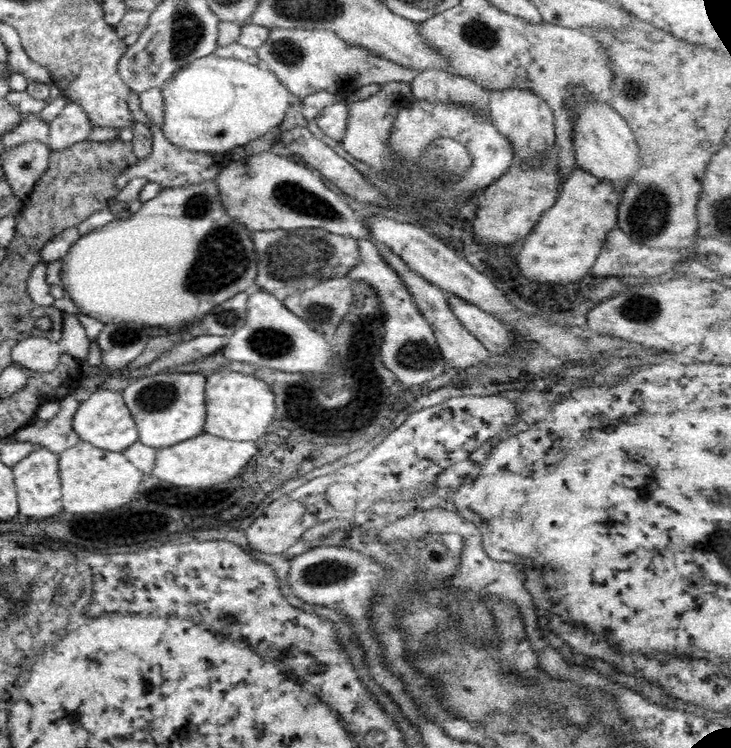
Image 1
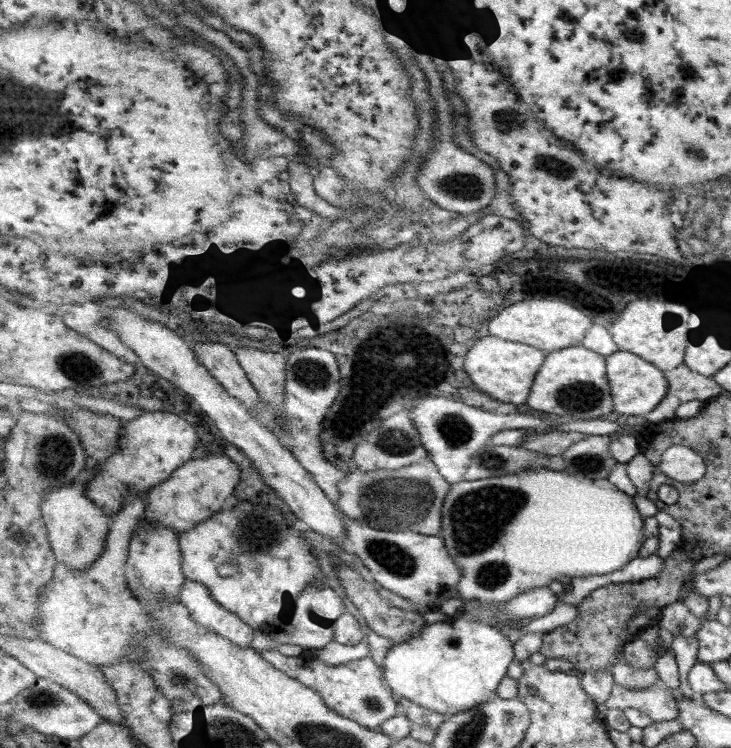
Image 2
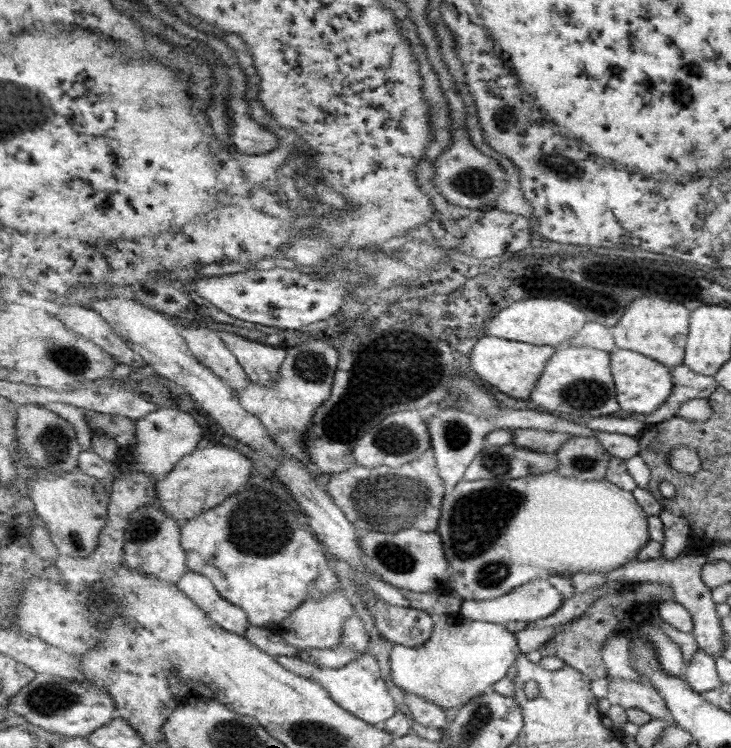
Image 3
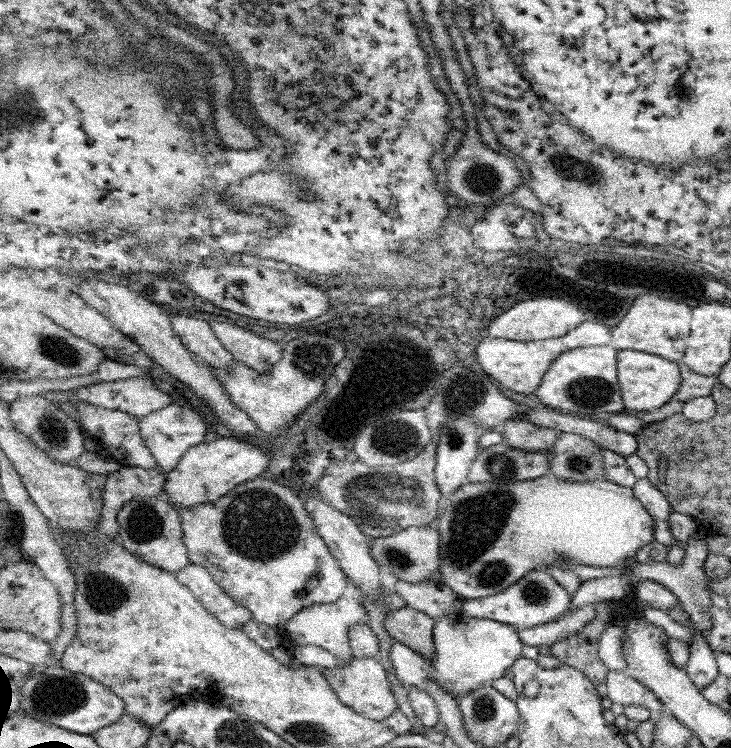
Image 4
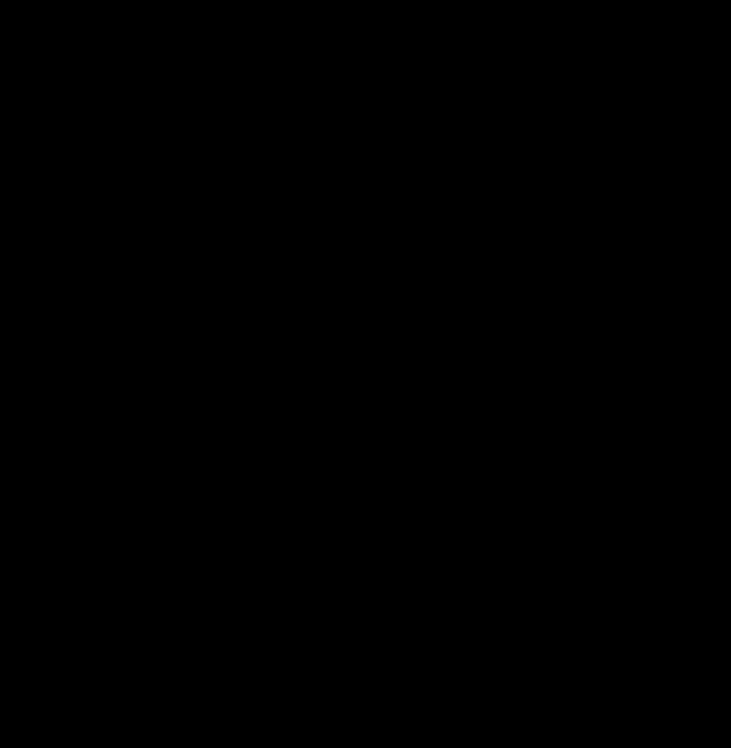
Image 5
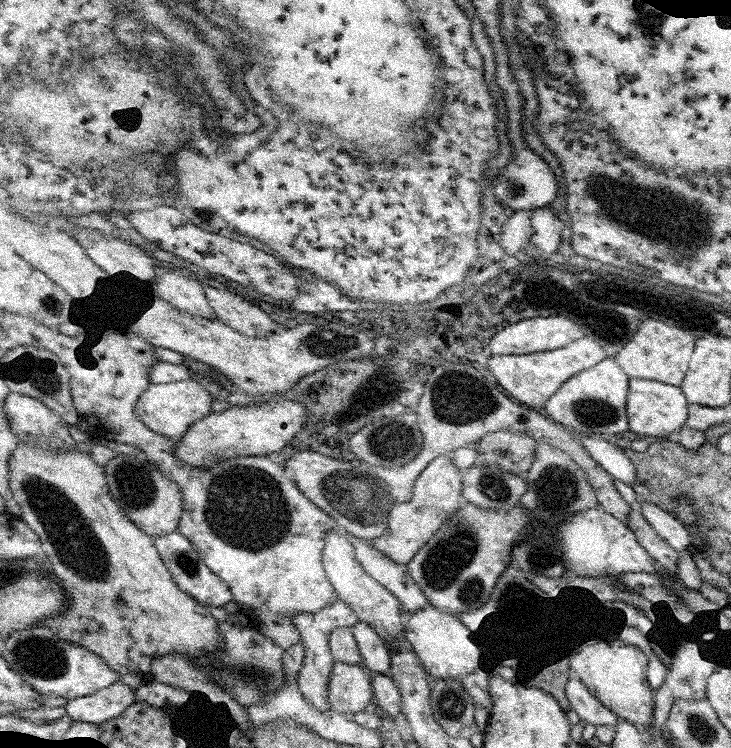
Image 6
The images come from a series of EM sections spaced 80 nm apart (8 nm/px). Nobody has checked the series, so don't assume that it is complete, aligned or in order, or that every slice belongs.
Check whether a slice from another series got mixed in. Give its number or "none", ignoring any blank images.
none

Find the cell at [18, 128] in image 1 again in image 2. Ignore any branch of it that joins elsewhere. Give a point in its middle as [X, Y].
[631, 678]

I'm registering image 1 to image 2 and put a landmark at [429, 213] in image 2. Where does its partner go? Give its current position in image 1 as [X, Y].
[341, 545]

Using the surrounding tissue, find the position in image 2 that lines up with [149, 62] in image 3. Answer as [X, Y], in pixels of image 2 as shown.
[149, 62]

